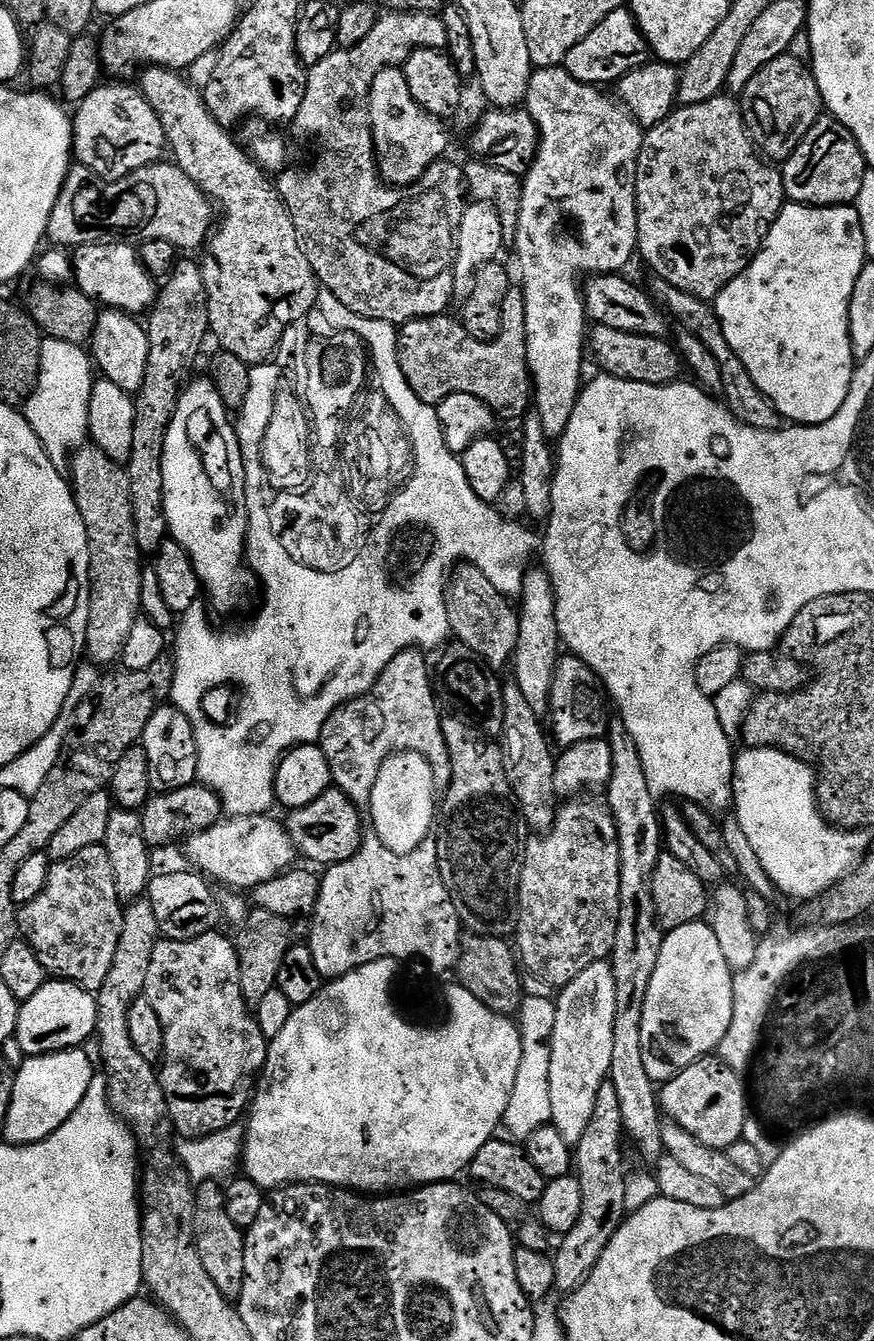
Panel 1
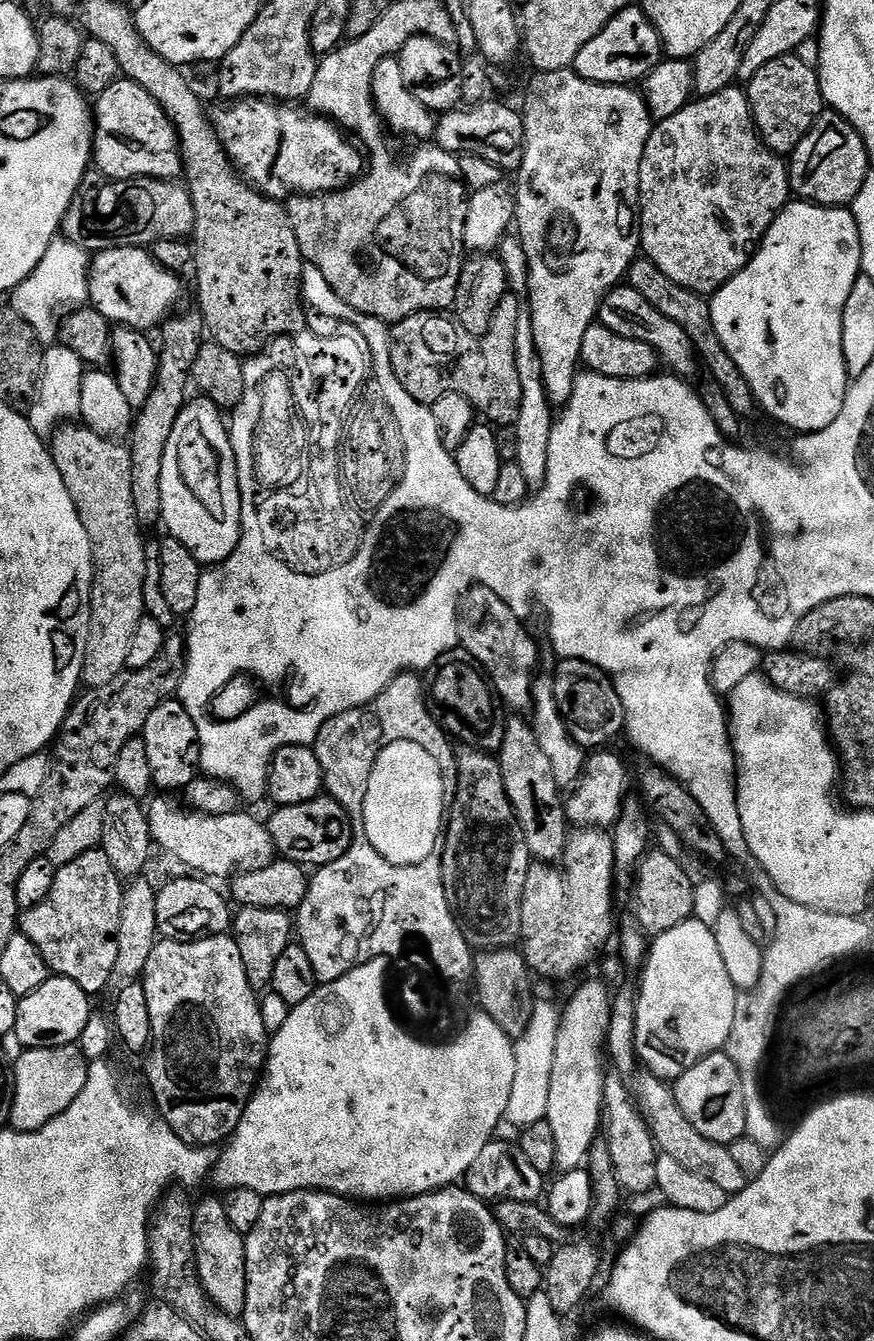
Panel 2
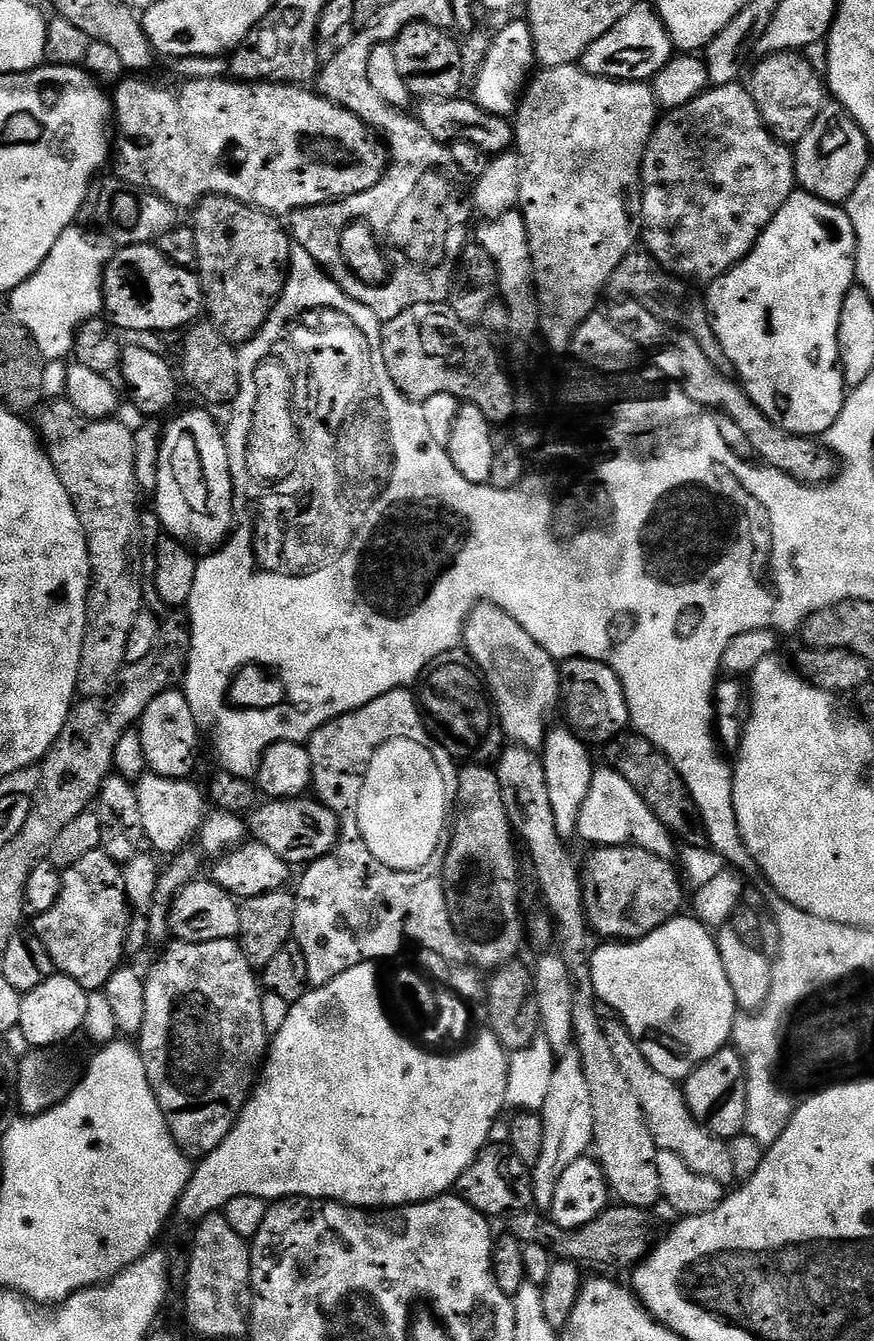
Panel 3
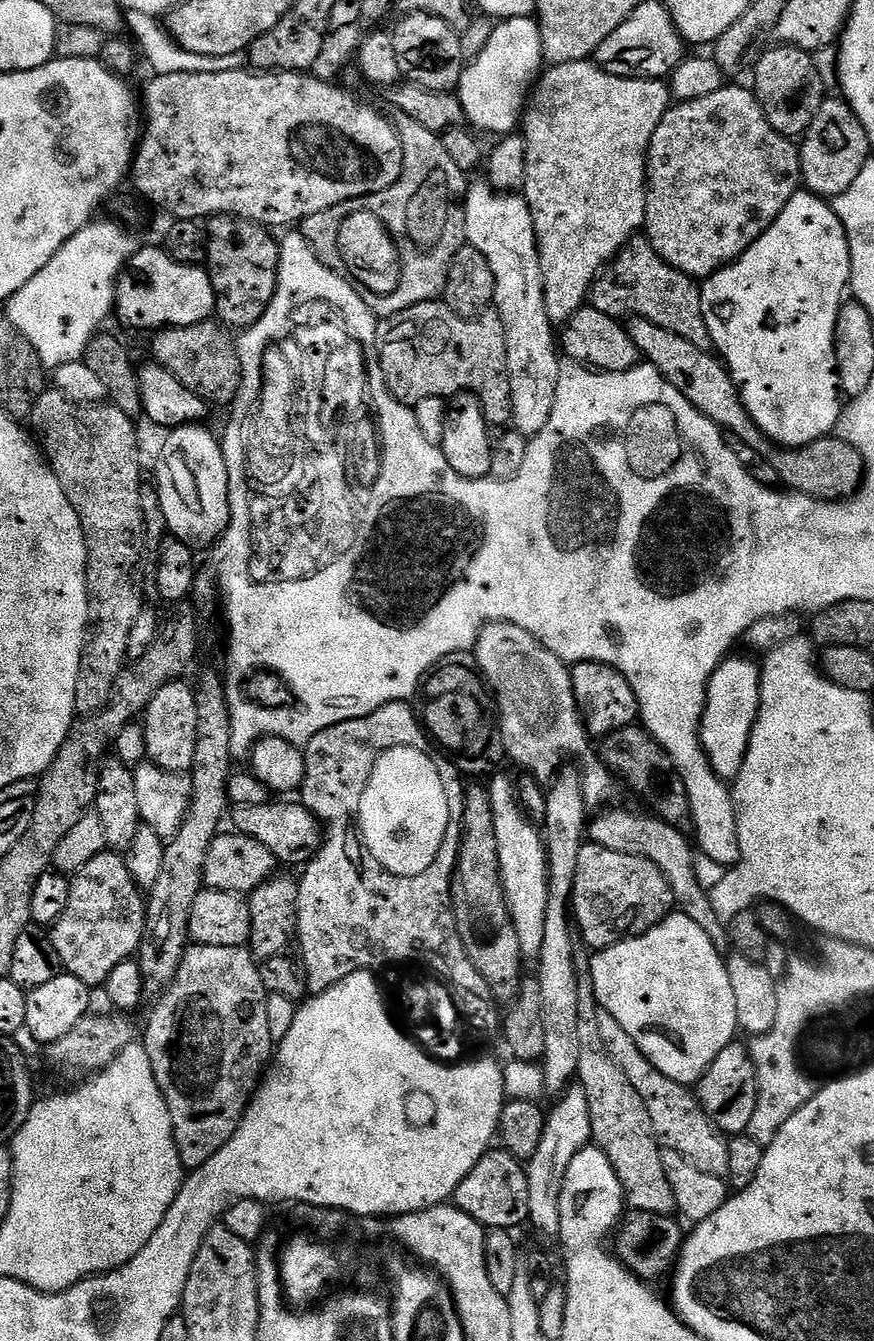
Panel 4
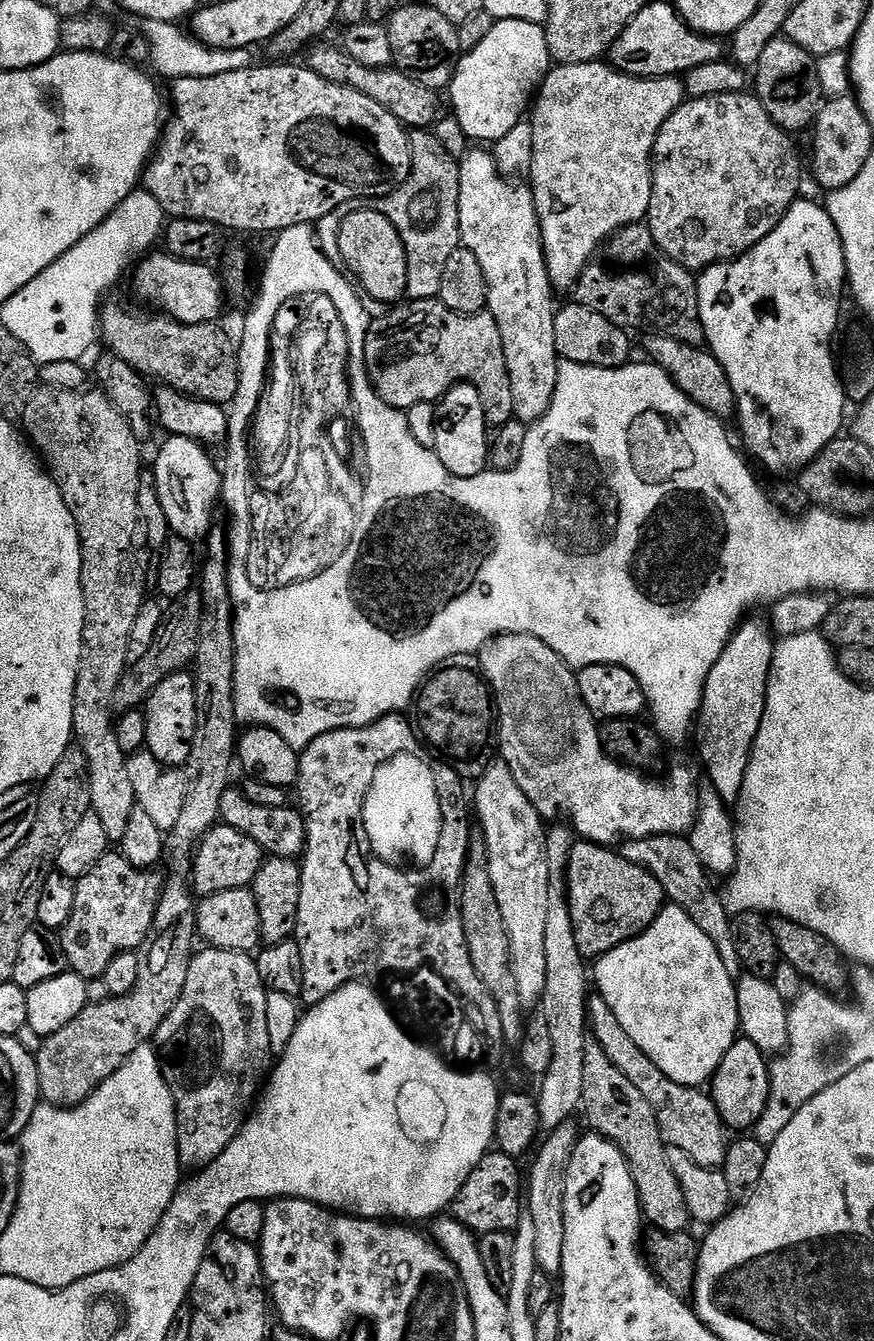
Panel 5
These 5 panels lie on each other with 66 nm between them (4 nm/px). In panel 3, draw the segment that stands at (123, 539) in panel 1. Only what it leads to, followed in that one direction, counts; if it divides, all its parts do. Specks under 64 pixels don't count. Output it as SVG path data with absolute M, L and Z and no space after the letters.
M60 398L57 404L52 404L48 409L45 407L39 413L40 424L38 423L38 435L48 453L50 462L54 466L54 470L58 470L58 478L62 478L62 486L66 486L66 490L70 494L70 498L74 502L74 510L80 519L80 525L84 531L84 537L88 543L88 557L92 563L92 585L88 588L88 629L84 635L84 645L82 646L82 658L78 666L78 678L76 679L76 690L81 697L103 696L115 685L116 678L120 674L120 669L126 664L126 642L130 639L130 630L134 627L134 618L138 618L138 614L145 607L144 604L144 576L140 571L144 568L144 547L146 541L144 539L144 530L140 527L140 513L142 505L142 493L136 487L136 479L134 478L134 432L130 427L119 424L119 419L109 418L106 420L95 420L86 414L82 414L75 406L69 404L67 399Z

